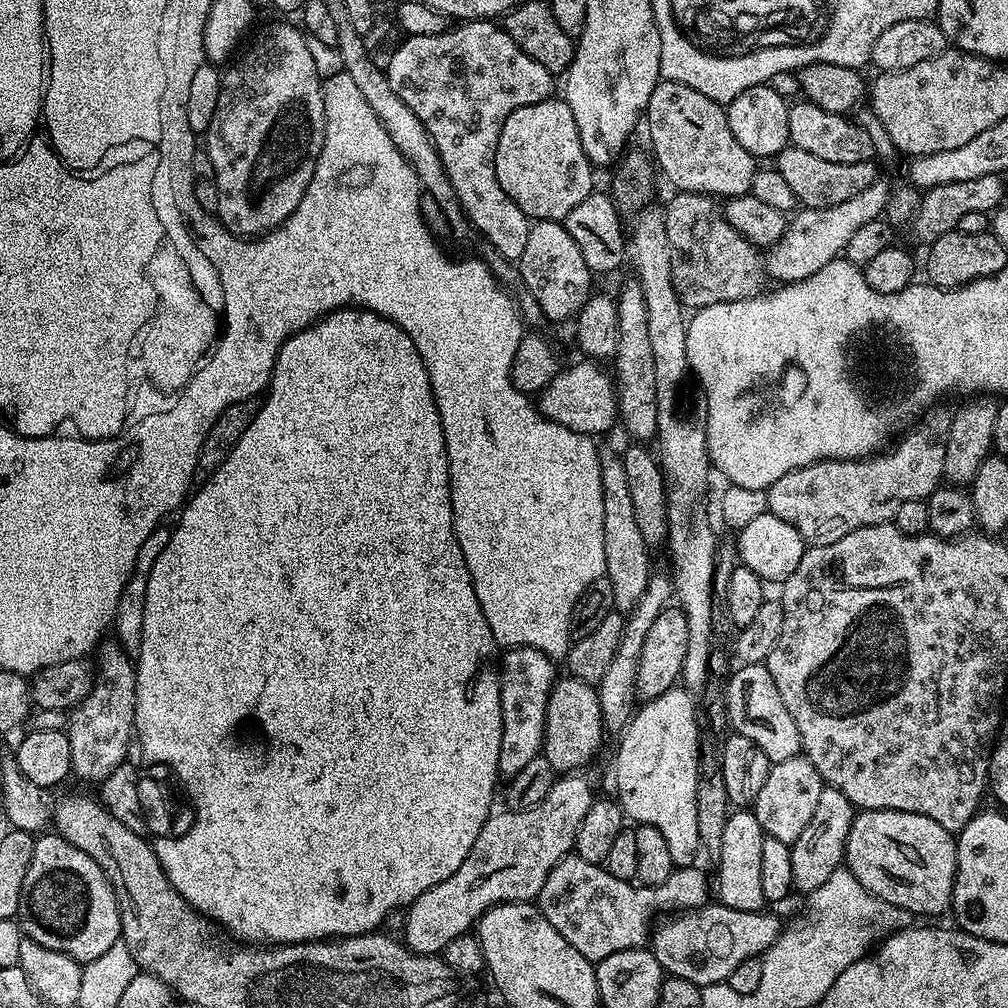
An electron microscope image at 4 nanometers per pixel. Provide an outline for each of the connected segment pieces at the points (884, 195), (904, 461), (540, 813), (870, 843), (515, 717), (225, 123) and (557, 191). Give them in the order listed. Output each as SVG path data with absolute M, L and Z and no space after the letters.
M878 178L862 194L854 194L854 198L846 198L846 202L838 202L838 206L829 208L805 208L791 217L788 228L779 242L767 249L764 256L764 271L778 282L795 284L797 280L810 278L810 274L818 274L822 266L837 259L844 248L854 238L858 230L866 222L874 222L885 215L890 199L890 187L884 178Z
M936 406L925 411L920 418L924 420L918 421L897 442L896 448L889 447L859 460L815 460L810 466L802 466L798 470L790 470L790 474L782 474L778 482L774 482L766 489L767 511L782 518L782 522L790 522L790 526L798 530L798 534L808 546L838 542L838 538L846 538L846 534L859 528L895 521L899 508L905 502L927 500L929 494L941 487L944 480L946 438L952 418L949 409L940 407L944 406Z
M578 775L557 777L545 798L529 808L492 813L458 870L407 905L403 943L421 954L443 950L454 937L467 933L493 905L537 899L550 870L575 847L578 826L596 794Z
M860 810L853 815L847 867L875 896L920 916L947 913L956 881L956 836L917 812Z
M525 644L503 653L500 673L502 746L498 750L498 766L505 777L516 776L518 770L526 766L526 762L541 755L547 722L547 702L558 679L558 672L552 664L555 664L553 657Z
M295 23L293 24L266 25L253 38L252 45L244 52L244 57L229 72L225 71L223 73L220 81L220 93L218 94L218 106L214 106L214 118L206 133L206 139L208 139L206 151L212 159L214 180L216 181L214 208L216 207L217 209L215 208L215 211L218 213L220 222L224 224L229 232L237 233L244 238L263 236L265 233L279 228L286 218L290 218L290 214L294 214L298 202L302 200L302 194L306 194L306 190L310 186L310 178L314 178L318 154L322 150L324 127L326 126L322 77L320 75L320 69L316 67L316 63L314 62L314 54L310 54L308 36Z
M562 98L539 100L514 110L498 135L494 166L502 188L533 221L563 221L594 190L594 165L582 150L574 114Z

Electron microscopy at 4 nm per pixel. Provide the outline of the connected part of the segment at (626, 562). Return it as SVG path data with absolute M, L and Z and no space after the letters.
M606 446L600 448L602 474L602 510L604 511L604 545L606 546L606 575L614 586L614 602L621 613L627 614L646 594L646 586L654 574L648 561L650 542L642 538L638 518L634 516L634 501L630 498L630 485L626 479L626 466L619 451Z

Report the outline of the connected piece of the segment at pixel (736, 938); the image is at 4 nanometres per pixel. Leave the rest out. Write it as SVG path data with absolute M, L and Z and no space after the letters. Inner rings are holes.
M709 902L702 908L690 908L661 919L651 933L650 951L656 955L667 975L686 978L688 982L701 986L722 984L742 962L766 951L780 937L781 931L779 918L771 916L768 910L747 912Z

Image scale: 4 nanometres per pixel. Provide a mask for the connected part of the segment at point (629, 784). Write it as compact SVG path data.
M677 686L666 690L666 694L658 694L658 698L643 701L633 711L632 719L628 721L628 725L624 731L619 733L618 740L620 745L616 748L616 792L618 803L624 810L624 815L629 821L635 822L637 825L649 824L658 830L662 830L662 838L666 838L666 847L670 850L670 858L673 865L688 866L697 859L696 851L698 850L698 784L700 780L700 758L702 755L702 747L700 748L700 724L696 721L696 704L692 701L693 693L687 687Z

